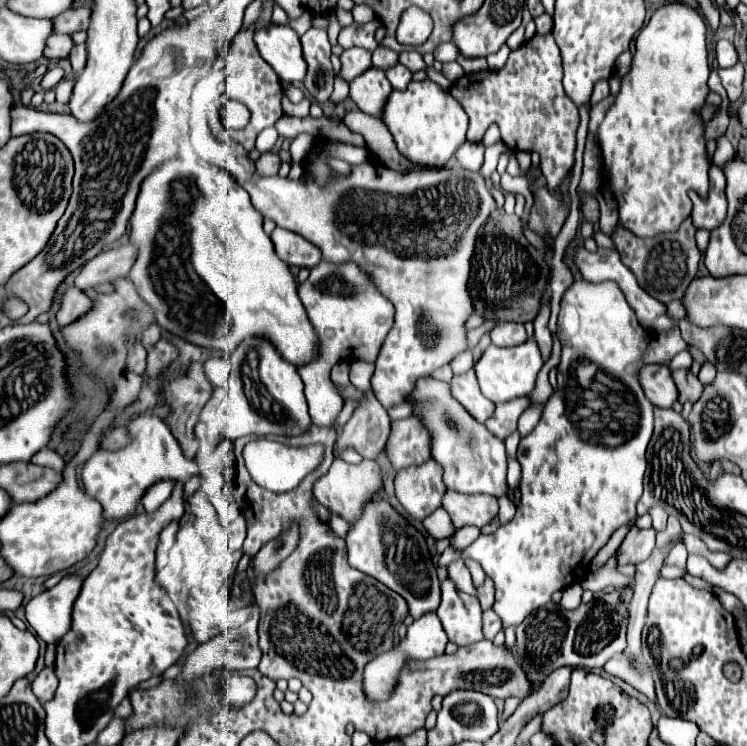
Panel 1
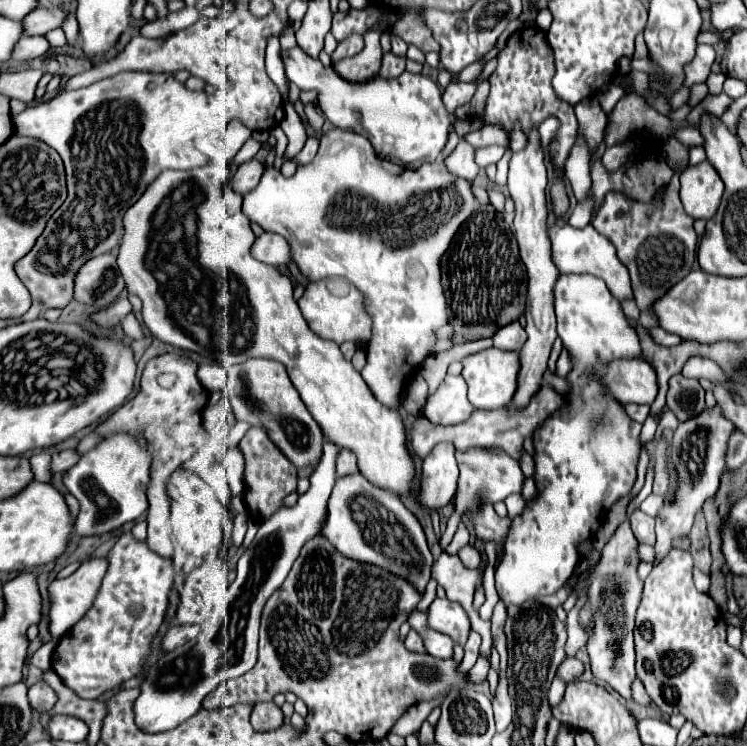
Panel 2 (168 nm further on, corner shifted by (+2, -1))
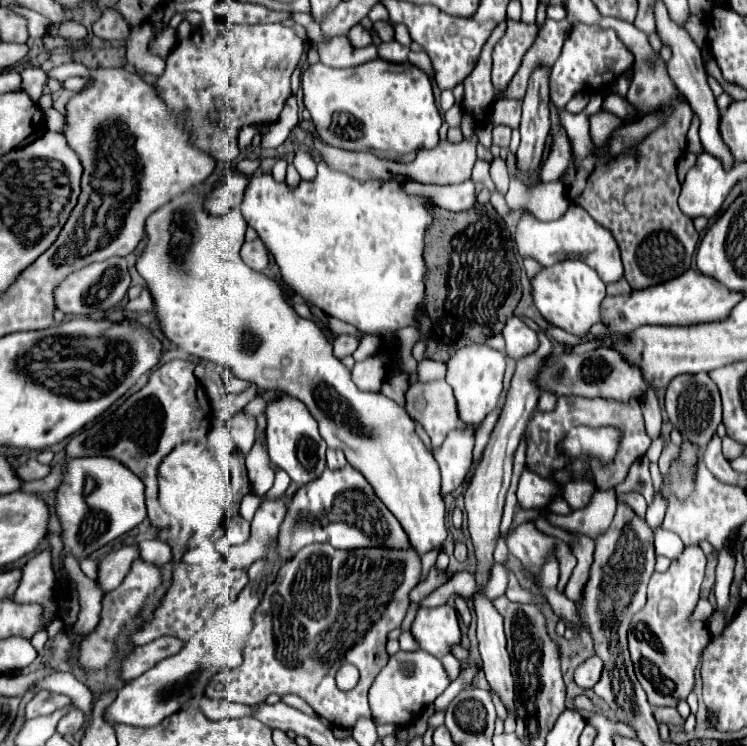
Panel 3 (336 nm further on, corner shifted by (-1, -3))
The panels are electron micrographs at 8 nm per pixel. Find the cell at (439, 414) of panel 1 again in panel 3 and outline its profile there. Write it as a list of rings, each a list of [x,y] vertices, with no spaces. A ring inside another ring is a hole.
[[[524,470],[520,476],[520,482],[518,482],[518,490],[516,490],[518,506],[522,510],[546,506],[556,492],[558,492],[558,488],[552,482],[536,476],[534,472]]]

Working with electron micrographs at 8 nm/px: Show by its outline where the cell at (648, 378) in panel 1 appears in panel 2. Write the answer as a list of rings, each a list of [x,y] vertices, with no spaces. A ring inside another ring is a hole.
[[[619,358],[605,366],[589,366],[585,376],[593,382],[601,382],[607,394],[621,404],[653,404],[657,396],[655,370],[643,358]]]

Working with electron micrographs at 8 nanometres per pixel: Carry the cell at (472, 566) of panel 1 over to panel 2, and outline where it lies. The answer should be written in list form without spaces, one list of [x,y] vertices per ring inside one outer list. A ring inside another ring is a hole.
[[[463,546],[463,548],[457,552],[457,556],[461,558],[461,562],[463,562],[467,568],[477,568],[479,562],[481,562],[479,552],[477,552],[473,546]]]

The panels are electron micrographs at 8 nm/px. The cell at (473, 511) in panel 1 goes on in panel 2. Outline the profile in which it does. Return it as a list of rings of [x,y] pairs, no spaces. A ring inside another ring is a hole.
[[[487,504],[487,506],[481,506],[479,510],[469,510],[469,518],[471,518],[471,524],[477,532],[477,536],[481,540],[489,540],[493,544],[505,544],[505,538],[509,536],[509,530],[511,530],[511,518],[505,516],[497,516],[493,506]]]

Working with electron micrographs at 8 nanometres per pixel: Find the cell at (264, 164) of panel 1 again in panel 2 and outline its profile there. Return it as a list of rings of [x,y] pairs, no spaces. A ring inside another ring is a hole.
[[[257,160],[243,162],[235,170],[235,174],[231,176],[231,180],[229,180],[231,190],[237,192],[237,194],[241,194],[241,196],[245,196],[249,190],[253,190],[253,186],[257,186],[259,178],[263,176],[263,170],[265,170],[265,166],[261,162],[257,162]]]

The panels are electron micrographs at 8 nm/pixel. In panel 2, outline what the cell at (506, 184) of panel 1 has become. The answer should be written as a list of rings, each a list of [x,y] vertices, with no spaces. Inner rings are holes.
[[[506,150],[503,157],[497,165],[497,171],[496,171],[496,182],[499,185],[505,185],[507,183],[507,173],[508,173],[508,163],[512,156],[511,150]]]

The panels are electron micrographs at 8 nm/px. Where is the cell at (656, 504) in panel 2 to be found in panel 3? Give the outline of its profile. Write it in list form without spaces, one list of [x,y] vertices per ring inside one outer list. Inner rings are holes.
[[[643,456],[636,460],[628,472],[624,482],[615,487],[616,493],[627,493],[629,490],[640,490],[648,504],[654,500],[654,488],[649,471],[650,460]]]

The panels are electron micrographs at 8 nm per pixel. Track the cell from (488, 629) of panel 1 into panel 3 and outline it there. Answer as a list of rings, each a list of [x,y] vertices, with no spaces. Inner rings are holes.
[[[418,650],[418,652],[396,652],[390,656],[388,664],[382,668],[380,676],[376,676],[368,700],[372,708],[372,718],[376,724],[394,722],[398,726],[408,726],[422,706],[432,704],[446,688],[450,686],[450,676],[446,674],[440,660],[432,654]]]

